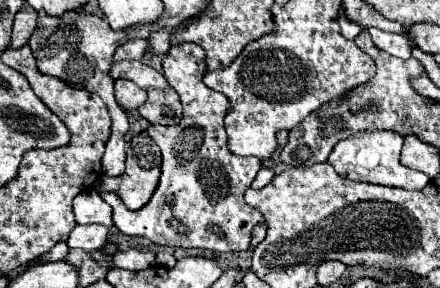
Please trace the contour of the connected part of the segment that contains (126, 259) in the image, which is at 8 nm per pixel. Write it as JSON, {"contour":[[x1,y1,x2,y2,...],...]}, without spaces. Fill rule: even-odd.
{"contour":[[100,249,90,251,90,253,104,267,122,267,128,271,142,271,142,269,156,265,156,255,152,251,130,249,130,251,118,251,112,257,106,257,104,251,100,251]]}

